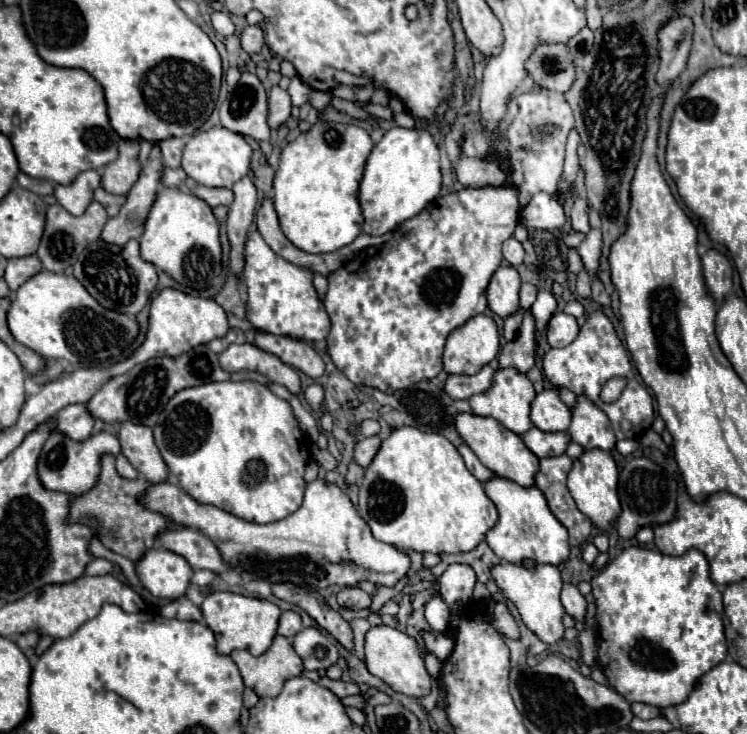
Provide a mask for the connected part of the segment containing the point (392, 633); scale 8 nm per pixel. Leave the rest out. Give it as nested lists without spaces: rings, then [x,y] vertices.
[[[378,625],[366,633],[366,667],[372,675],[380,677],[394,691],[404,693],[408,697],[426,697],[432,689],[432,677],[428,675],[422,659],[422,651],[414,637],[398,631],[394,627]]]

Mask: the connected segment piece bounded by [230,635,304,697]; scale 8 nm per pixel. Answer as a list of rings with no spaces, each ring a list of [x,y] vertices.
[[[280,635],[274,637],[272,647],[260,657],[250,655],[248,651],[234,651],[230,659],[238,665],[244,685],[258,697],[278,697],[284,683],[304,671],[292,643]]]

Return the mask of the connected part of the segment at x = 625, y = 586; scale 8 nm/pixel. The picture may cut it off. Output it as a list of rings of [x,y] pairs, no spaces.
[[[630,547],[626,551],[622,551],[616,559],[612,559],[594,579],[592,579],[592,595],[596,599],[598,605],[598,627],[600,627],[600,639],[598,639],[598,665],[604,669],[606,679],[610,681],[610,685],[630,703],[638,701],[638,703],[646,703],[646,705],[654,705],[658,709],[666,709],[672,705],[680,705],[688,699],[688,695],[694,691],[698,679],[710,671],[714,665],[722,663],[728,655],[728,647],[726,647],[726,637],[724,637],[724,623],[722,623],[722,593],[718,591],[716,583],[710,579],[710,567],[706,557],[696,551],[690,549],[680,557],[670,557],[664,555],[660,551],[654,549],[644,549],[644,547]]]

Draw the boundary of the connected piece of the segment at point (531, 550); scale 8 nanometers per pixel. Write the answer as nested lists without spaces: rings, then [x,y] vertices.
[[[494,477],[484,485],[484,491],[494,501],[500,513],[498,523],[486,535],[486,543],[500,561],[514,565],[520,565],[524,559],[544,565],[560,565],[568,561],[568,531],[564,529],[564,525],[560,525],[560,521],[556,521],[556,517],[552,517],[552,511],[548,509],[548,503],[544,501],[544,495],[538,487],[526,489],[510,479]]]

